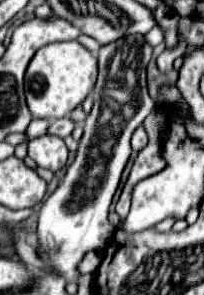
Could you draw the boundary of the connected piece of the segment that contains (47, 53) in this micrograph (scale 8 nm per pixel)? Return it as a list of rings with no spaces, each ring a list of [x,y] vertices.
[[[62,41],[40,47],[26,69],[26,83],[24,83],[26,101],[32,117],[48,121],[68,117],[68,113],[76,109],[94,87],[96,73],[98,73],[96,55],[90,53],[78,41]]]

